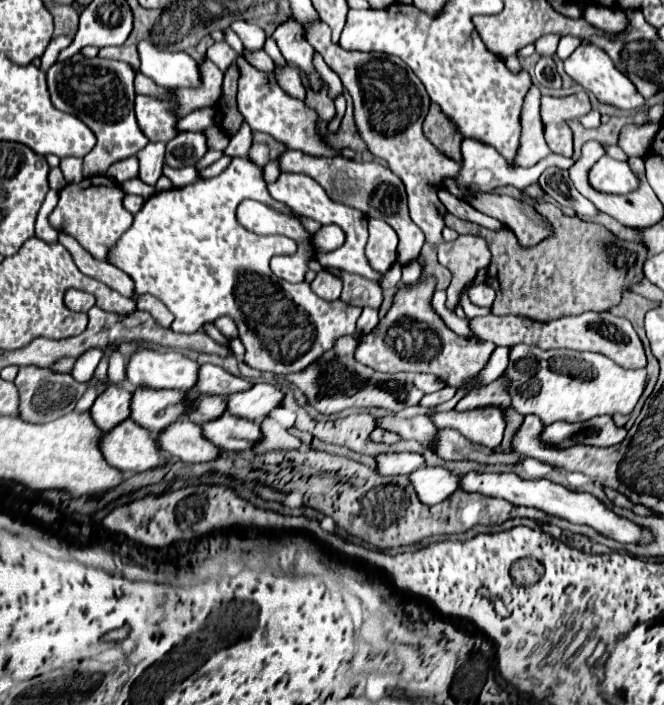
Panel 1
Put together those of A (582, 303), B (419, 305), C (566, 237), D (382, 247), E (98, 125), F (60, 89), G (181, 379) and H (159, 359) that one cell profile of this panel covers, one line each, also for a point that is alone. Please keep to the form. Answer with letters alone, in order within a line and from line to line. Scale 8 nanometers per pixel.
A C
B
D
E F
G H

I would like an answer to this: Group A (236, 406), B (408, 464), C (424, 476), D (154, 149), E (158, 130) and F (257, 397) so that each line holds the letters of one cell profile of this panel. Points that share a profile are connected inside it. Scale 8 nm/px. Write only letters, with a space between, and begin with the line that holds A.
A F
B
C
D
E

